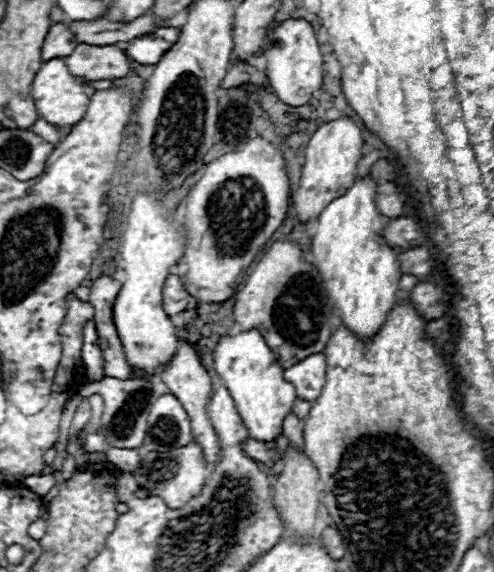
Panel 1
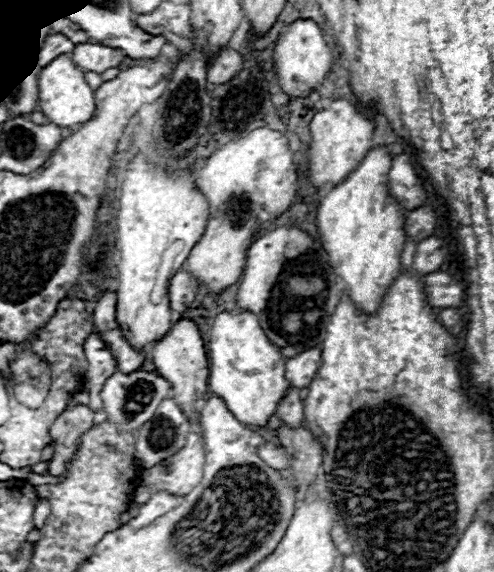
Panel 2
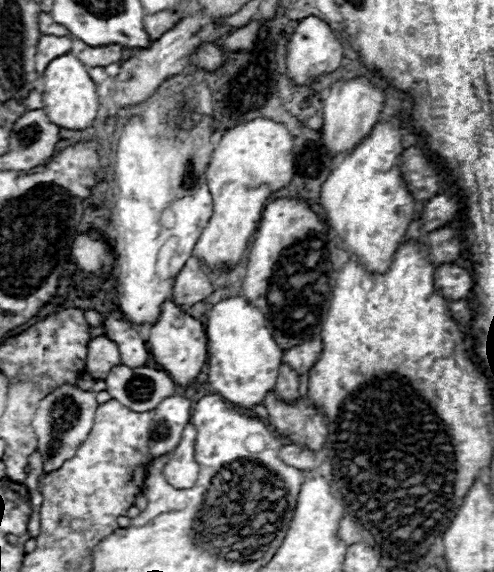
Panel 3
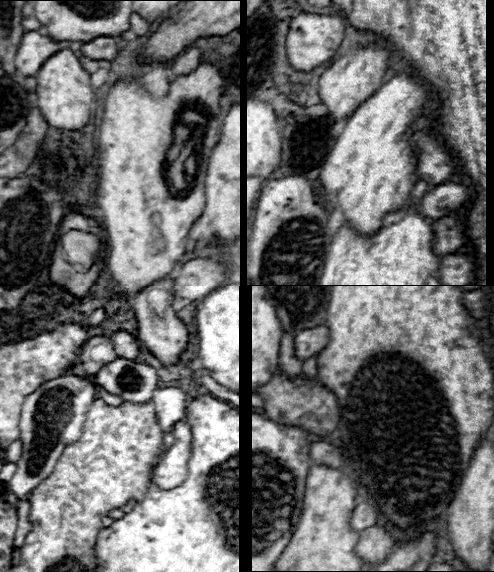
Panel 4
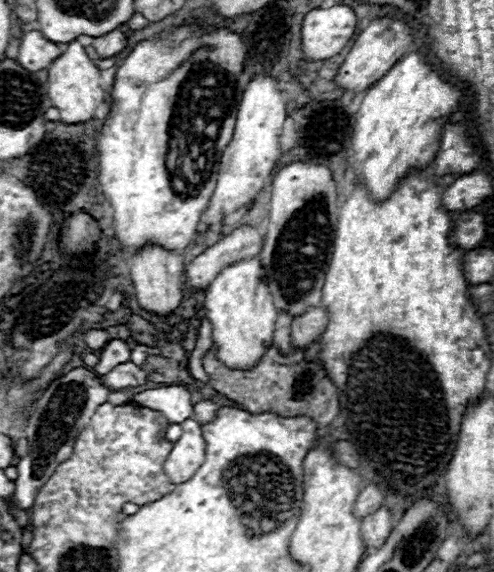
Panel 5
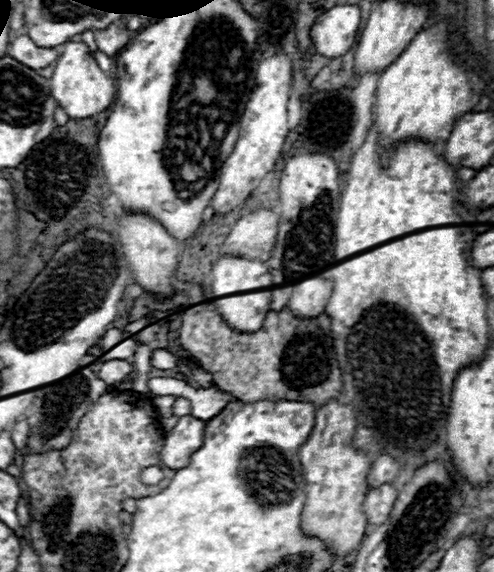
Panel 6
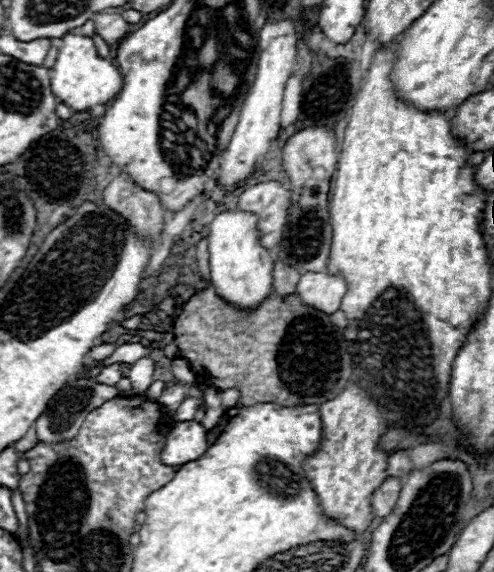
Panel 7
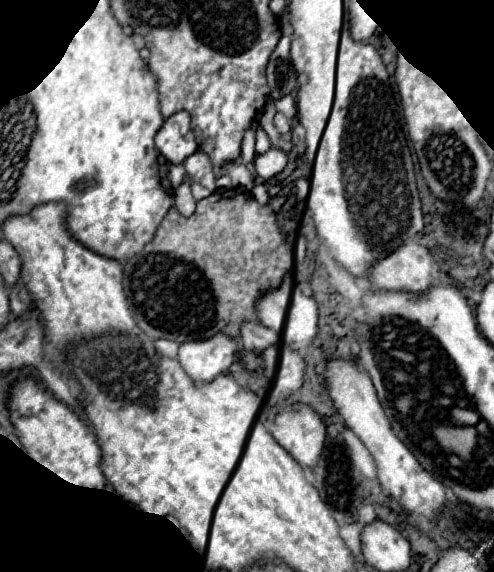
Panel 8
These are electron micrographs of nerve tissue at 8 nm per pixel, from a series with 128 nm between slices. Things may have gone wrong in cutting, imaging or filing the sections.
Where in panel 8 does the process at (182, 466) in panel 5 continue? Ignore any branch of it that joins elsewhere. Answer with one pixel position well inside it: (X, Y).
(174, 140)

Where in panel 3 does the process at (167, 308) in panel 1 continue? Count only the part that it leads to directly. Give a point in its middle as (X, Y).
(190, 288)

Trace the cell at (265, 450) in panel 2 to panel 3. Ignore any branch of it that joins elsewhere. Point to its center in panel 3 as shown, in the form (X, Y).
(300, 458)

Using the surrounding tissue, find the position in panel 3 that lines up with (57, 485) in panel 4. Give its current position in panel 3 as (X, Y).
(66, 486)

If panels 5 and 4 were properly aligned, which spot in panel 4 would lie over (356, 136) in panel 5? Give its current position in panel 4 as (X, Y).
(347, 134)

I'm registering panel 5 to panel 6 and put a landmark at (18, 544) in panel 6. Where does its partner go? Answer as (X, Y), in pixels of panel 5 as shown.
(21, 552)

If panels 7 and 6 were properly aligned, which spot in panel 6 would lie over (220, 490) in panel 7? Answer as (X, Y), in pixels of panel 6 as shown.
(218, 485)

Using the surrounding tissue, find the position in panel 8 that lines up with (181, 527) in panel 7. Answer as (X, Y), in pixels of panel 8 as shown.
(115, 77)

